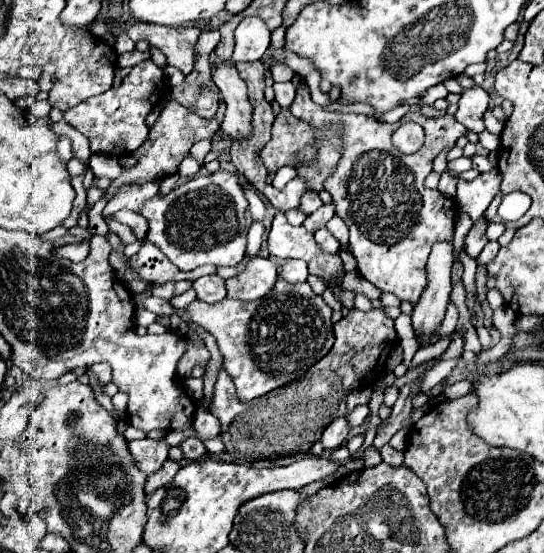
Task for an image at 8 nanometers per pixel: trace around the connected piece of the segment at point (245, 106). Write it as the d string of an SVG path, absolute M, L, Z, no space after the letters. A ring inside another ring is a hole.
M216 63L212 81L220 89L220 95L224 95L226 103L226 115L222 123L222 135L232 137L250 137L250 117L252 117L252 105L246 97L246 85L242 83L236 67L232 63Z

